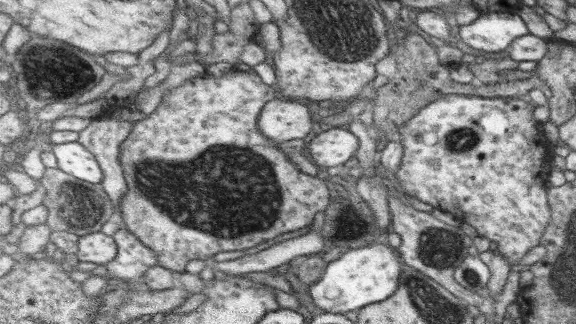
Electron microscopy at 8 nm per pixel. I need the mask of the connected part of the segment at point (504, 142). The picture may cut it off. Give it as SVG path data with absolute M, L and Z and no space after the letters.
M443 95L437 100L430 102L427 106L424 106L415 116L404 122L399 127L396 136L396 139L400 140L405 147L401 166L394 173L397 183L403 189L402 192L424 203L428 203L434 208L447 210L459 220L465 220L478 231L478 235L487 238L491 243L496 245L506 265L512 267L519 265L526 253L540 246L542 235L544 235L544 231L547 230L548 223L552 219L549 191L546 191L546 181L549 181L551 171L554 168L550 164L551 156L548 154L552 144L550 143L550 139L544 134L544 131L540 129L541 123L534 121L534 109L536 109L536 106L534 103L532 105L526 103L518 95L498 98L467 95L448 95L446 97Z

